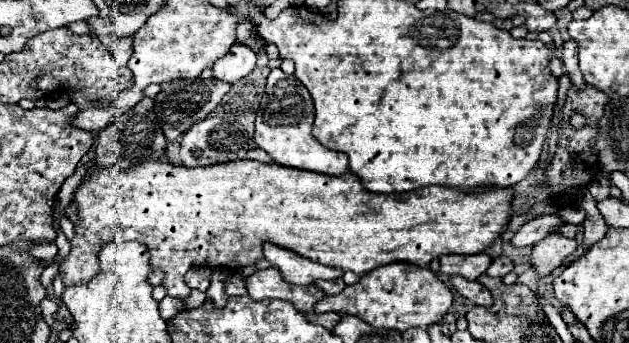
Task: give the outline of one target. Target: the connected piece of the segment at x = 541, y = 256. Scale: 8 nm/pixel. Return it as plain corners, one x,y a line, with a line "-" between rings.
549,234
539,244
533,246
531,266
537,270
539,276
547,276
557,266
563,266
565,258
571,256
577,248
575,240
569,240
561,234

